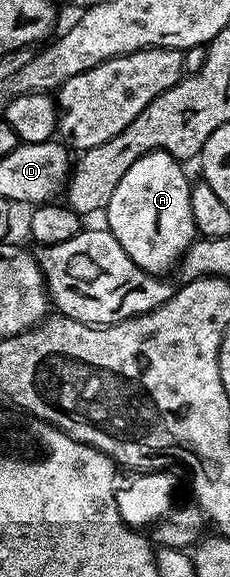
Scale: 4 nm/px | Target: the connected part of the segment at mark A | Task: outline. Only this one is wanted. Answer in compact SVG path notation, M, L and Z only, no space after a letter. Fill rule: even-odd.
M147 153L122 175L110 195L106 228L122 243L122 251L147 273L168 275L171 269L173 272L184 252L197 240L194 215L190 215L192 187L184 169L185 166L168 153Z

